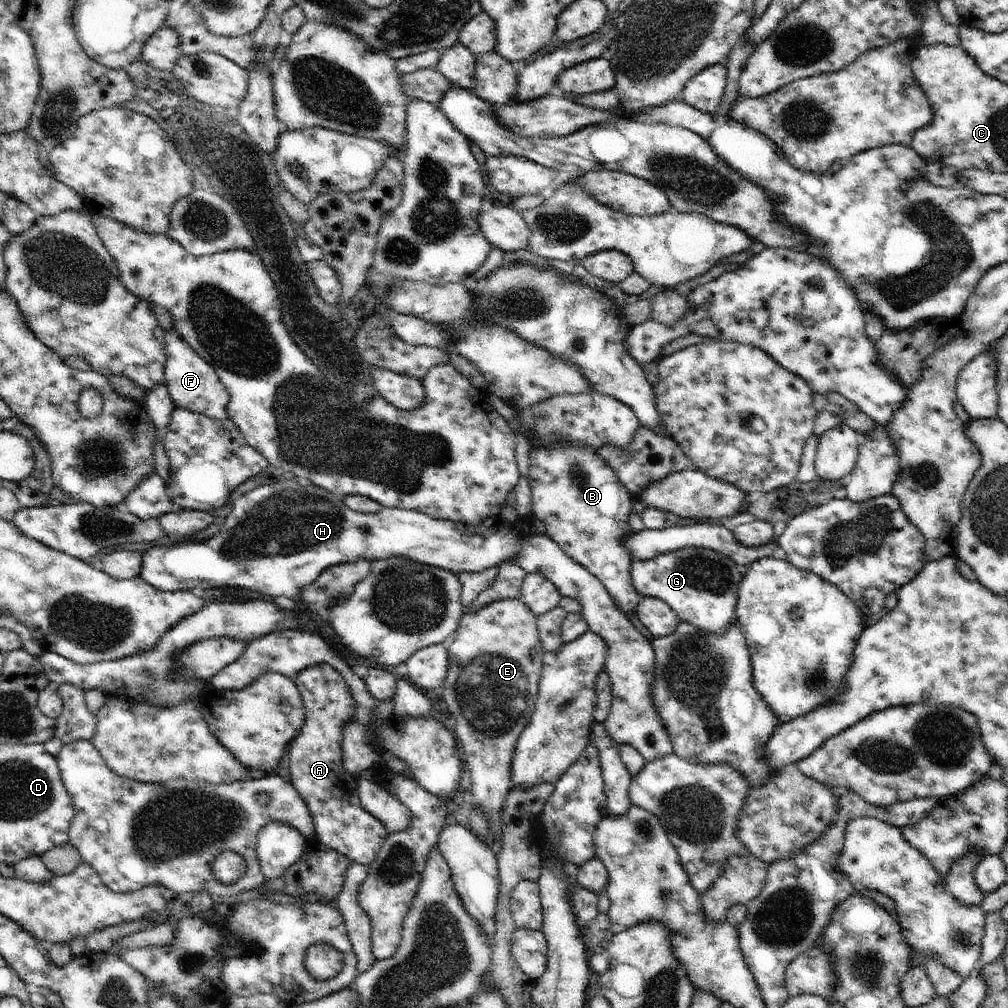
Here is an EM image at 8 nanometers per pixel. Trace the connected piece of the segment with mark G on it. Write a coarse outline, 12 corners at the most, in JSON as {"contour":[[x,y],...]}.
{"contour":[[689,547],[629,571],[644,599],[712,635],[733,624],[745,576]]}

